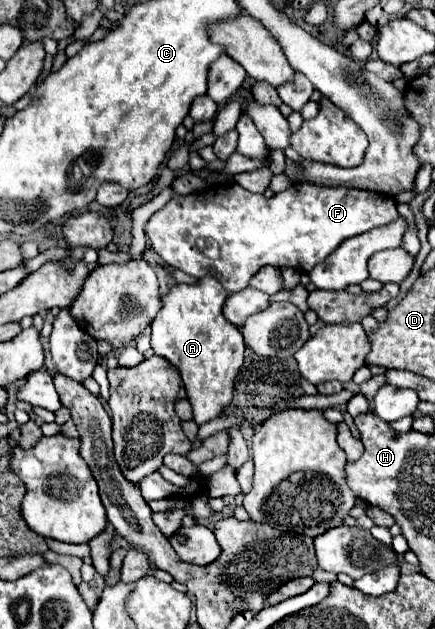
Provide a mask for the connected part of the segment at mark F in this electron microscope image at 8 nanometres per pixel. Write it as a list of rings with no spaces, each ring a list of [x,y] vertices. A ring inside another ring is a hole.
[[[240,184],[212,186],[200,194],[174,196],[164,208],[156,210],[146,222],[146,236],[152,242],[156,254],[176,270],[182,270],[194,278],[214,276],[222,282],[228,292],[240,292],[248,286],[250,278],[266,264],[276,268],[296,268],[300,272],[310,272],[316,264],[324,262],[340,242],[346,238],[358,236],[372,228],[386,226],[398,220],[396,200],[372,190],[344,188],[344,186],[312,186],[312,184],[294,184],[286,192],[264,198],[262,194],[248,192]]]

